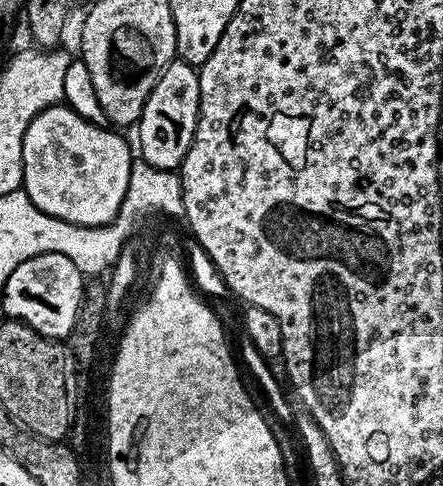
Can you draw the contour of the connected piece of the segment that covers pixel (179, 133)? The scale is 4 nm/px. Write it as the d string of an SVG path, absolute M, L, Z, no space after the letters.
M180 58L174 59L173 63L166 66L163 74L155 82L155 86L143 106L143 114L135 125L137 140L141 143L141 154L139 152L140 159L155 168L180 169L183 158L191 146L193 135L197 129L197 115L199 114L200 101L198 69L192 64L185 63L185 61Z

